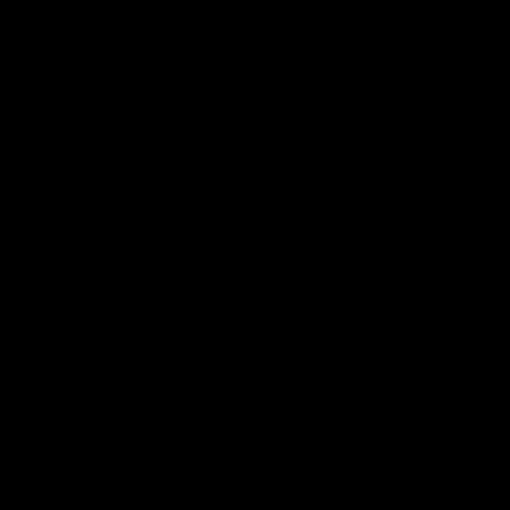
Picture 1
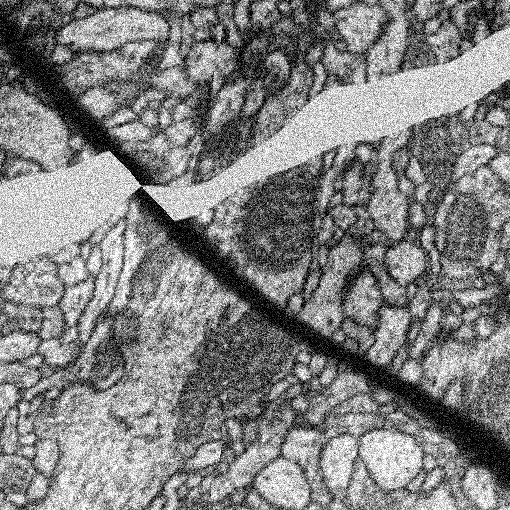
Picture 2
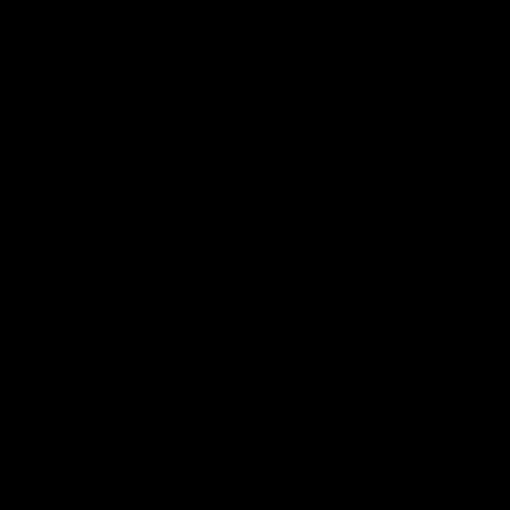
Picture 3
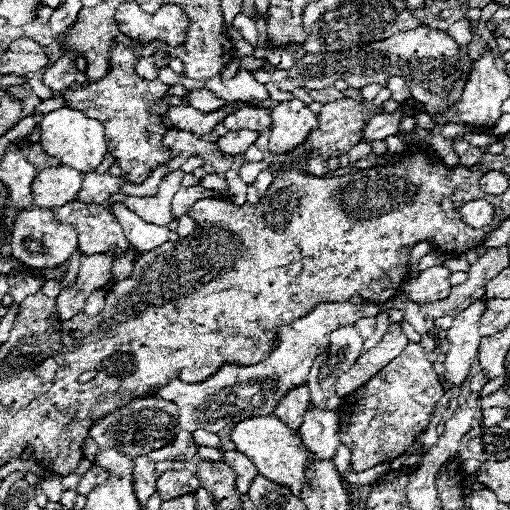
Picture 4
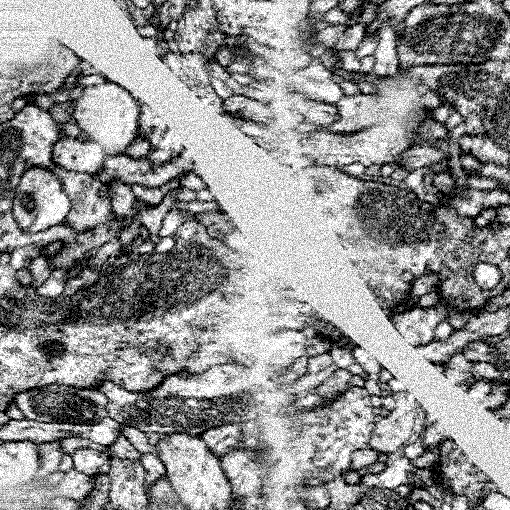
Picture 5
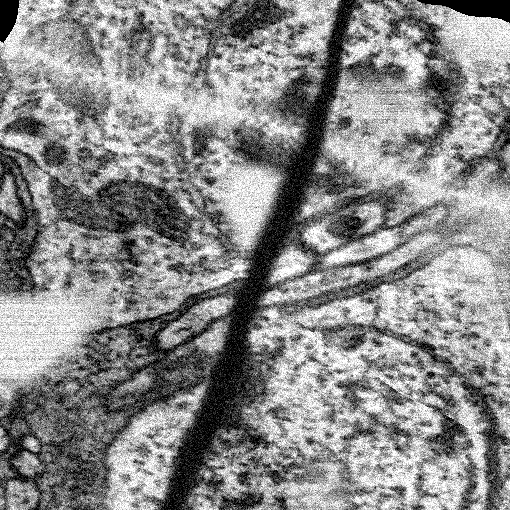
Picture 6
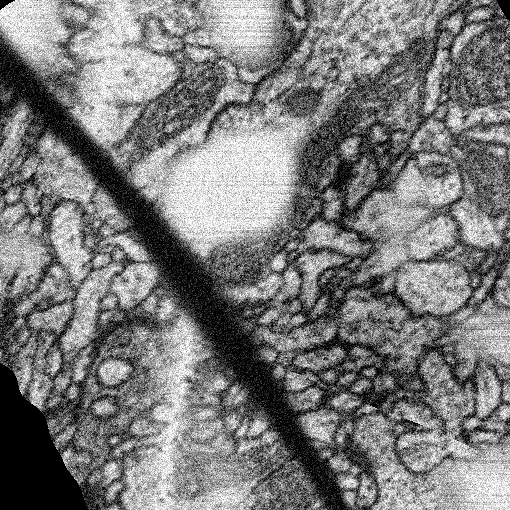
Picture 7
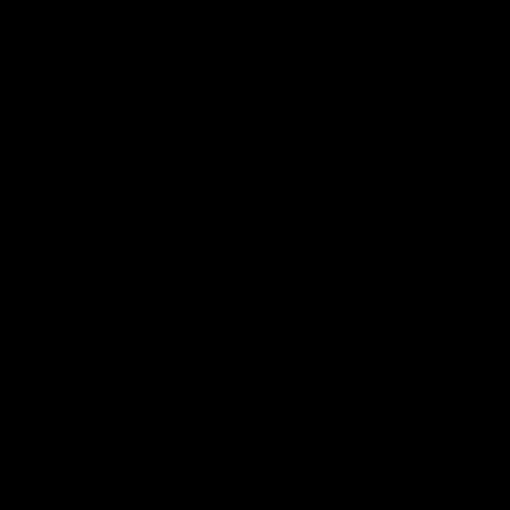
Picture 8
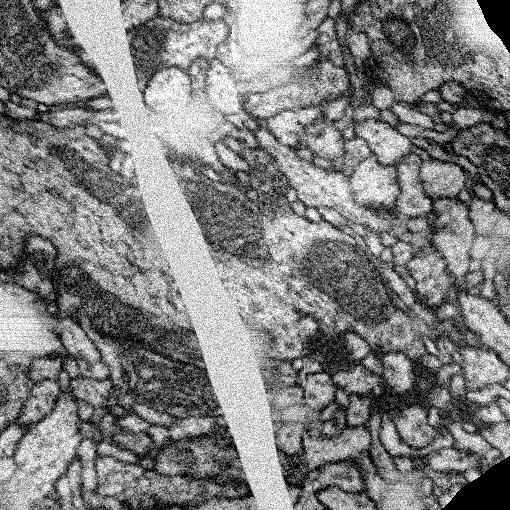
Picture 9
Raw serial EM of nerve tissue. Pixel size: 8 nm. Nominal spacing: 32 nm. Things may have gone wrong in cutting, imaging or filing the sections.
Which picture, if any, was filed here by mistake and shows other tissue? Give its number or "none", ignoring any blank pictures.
6

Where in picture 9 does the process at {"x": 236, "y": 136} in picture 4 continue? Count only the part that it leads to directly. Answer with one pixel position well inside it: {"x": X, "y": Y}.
{"x": 321, "y": 136}

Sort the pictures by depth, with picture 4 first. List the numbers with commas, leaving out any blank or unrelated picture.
4, 7, 5, 2, 9

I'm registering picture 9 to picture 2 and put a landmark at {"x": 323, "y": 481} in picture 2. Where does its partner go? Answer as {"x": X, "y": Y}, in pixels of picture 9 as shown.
{"x": 205, "y": 80}

